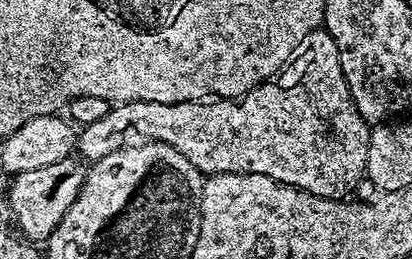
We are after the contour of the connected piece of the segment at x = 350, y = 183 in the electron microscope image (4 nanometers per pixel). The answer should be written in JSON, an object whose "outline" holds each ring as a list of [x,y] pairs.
{"outline":[[[320,28],[309,32],[305,36],[305,40],[301,40],[297,44],[297,48],[295,49],[295,53],[291,55],[291,59],[287,61],[286,66],[274,78],[262,82],[260,86],[254,86],[249,93],[241,95],[240,98],[215,98],[214,100],[174,102],[173,104],[161,104],[160,102],[121,102],[112,105],[111,110],[105,112],[103,119],[96,120],[95,123],[82,127],[78,131],[77,154],[80,159],[93,163],[105,156],[109,156],[109,152],[117,152],[126,146],[140,146],[142,142],[160,142],[161,144],[169,144],[169,148],[177,148],[177,152],[181,152],[181,156],[185,156],[185,160],[189,160],[189,164],[193,164],[193,168],[197,168],[205,176],[213,174],[260,174],[261,176],[269,176],[286,186],[296,186],[299,190],[309,192],[318,198],[343,200],[348,197],[346,194],[359,181],[361,183],[364,181],[367,173],[367,157],[369,156],[371,131],[372,127],[361,116],[361,112],[357,112],[357,108],[353,104],[353,96],[349,92],[349,84],[345,84],[345,72],[341,72],[341,56],[339,55],[337,44],[333,44],[333,36],[329,36],[327,30]]]}

